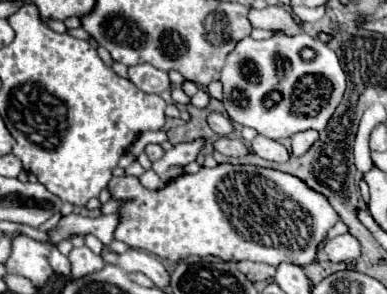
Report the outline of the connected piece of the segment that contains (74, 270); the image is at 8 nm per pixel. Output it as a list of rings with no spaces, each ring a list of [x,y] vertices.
[[[87,246],[81,248],[73,248],[69,252],[69,262],[71,262],[71,276],[73,278],[81,278],[87,276],[89,272],[97,272],[105,266],[105,262],[101,260],[99,254],[91,252]]]

